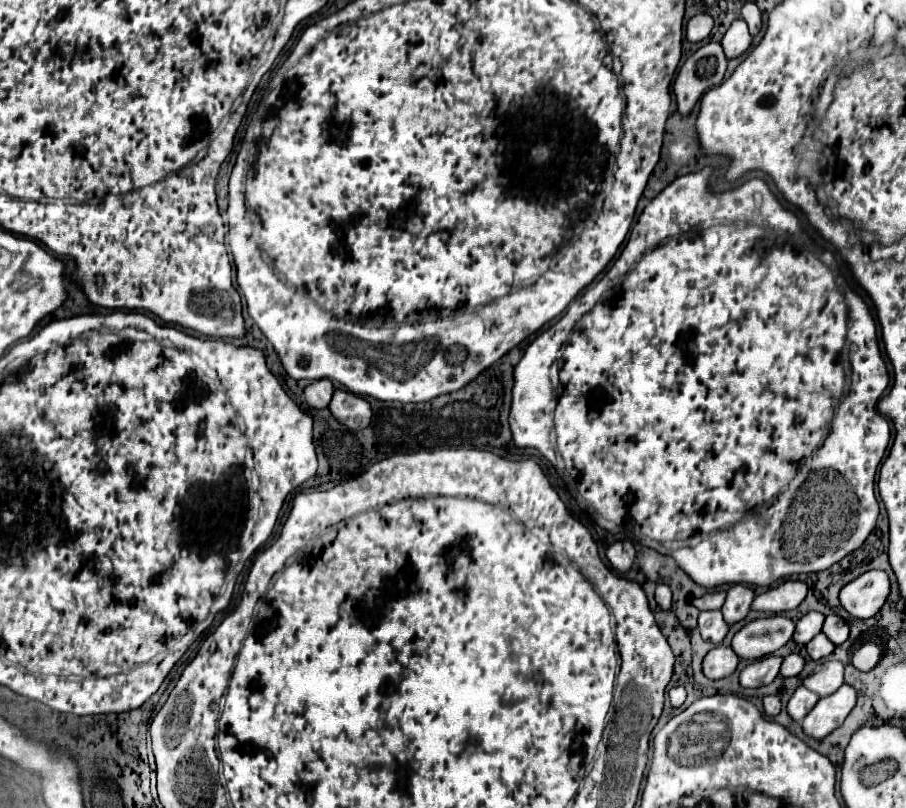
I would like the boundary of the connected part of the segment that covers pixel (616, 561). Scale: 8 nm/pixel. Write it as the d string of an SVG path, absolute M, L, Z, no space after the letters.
M617 540L617 542L607 546L605 556L607 556L607 560L611 562L613 568L617 568L621 572L627 572L631 568L631 564L635 562L633 542L631 540Z

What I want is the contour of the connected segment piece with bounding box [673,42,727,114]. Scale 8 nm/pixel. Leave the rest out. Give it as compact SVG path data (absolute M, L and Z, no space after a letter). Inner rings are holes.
M707 42L695 50L677 72L673 92L681 114L689 114L697 100L713 86L723 82L727 58L719 42Z

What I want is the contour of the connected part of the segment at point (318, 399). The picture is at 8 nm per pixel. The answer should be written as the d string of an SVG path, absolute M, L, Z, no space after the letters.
M315 380L311 382L303 394L305 394L305 402L311 406L311 408L327 408L331 396L333 396L333 384L329 380Z

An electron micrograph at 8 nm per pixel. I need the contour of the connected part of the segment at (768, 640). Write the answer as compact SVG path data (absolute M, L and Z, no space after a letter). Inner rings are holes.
M783 614L765 616L745 624L735 634L731 646L739 658L757 660L767 654L773 654L783 644L787 644L793 632L795 632L795 622L791 618L785 618Z

